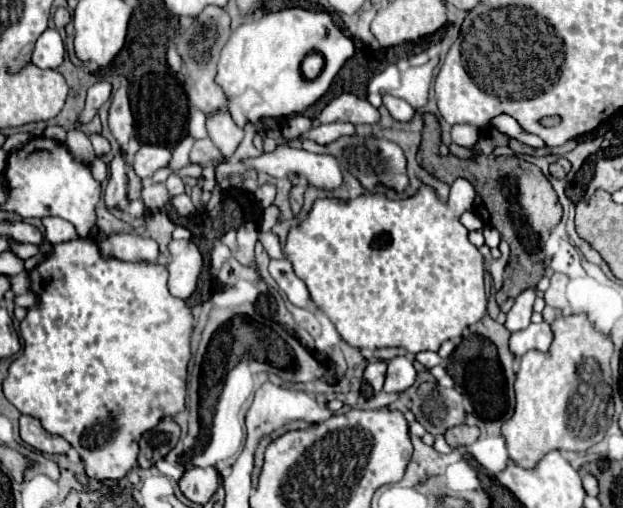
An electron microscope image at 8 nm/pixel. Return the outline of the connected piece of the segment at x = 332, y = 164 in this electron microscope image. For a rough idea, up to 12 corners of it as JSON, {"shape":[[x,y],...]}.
{"shape":[[289,145],[249,161],[217,165],[217,177],[257,169],[275,179],[301,175],[319,189],[341,185],[333,155]]}

